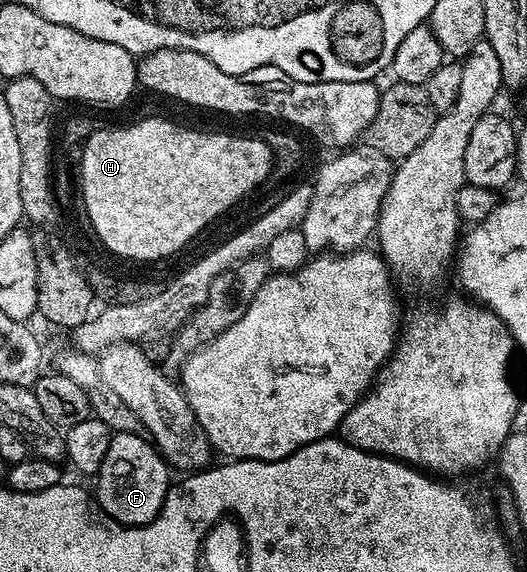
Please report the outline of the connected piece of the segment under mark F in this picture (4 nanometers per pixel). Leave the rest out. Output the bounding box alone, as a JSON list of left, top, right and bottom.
[96,432,172,526]

